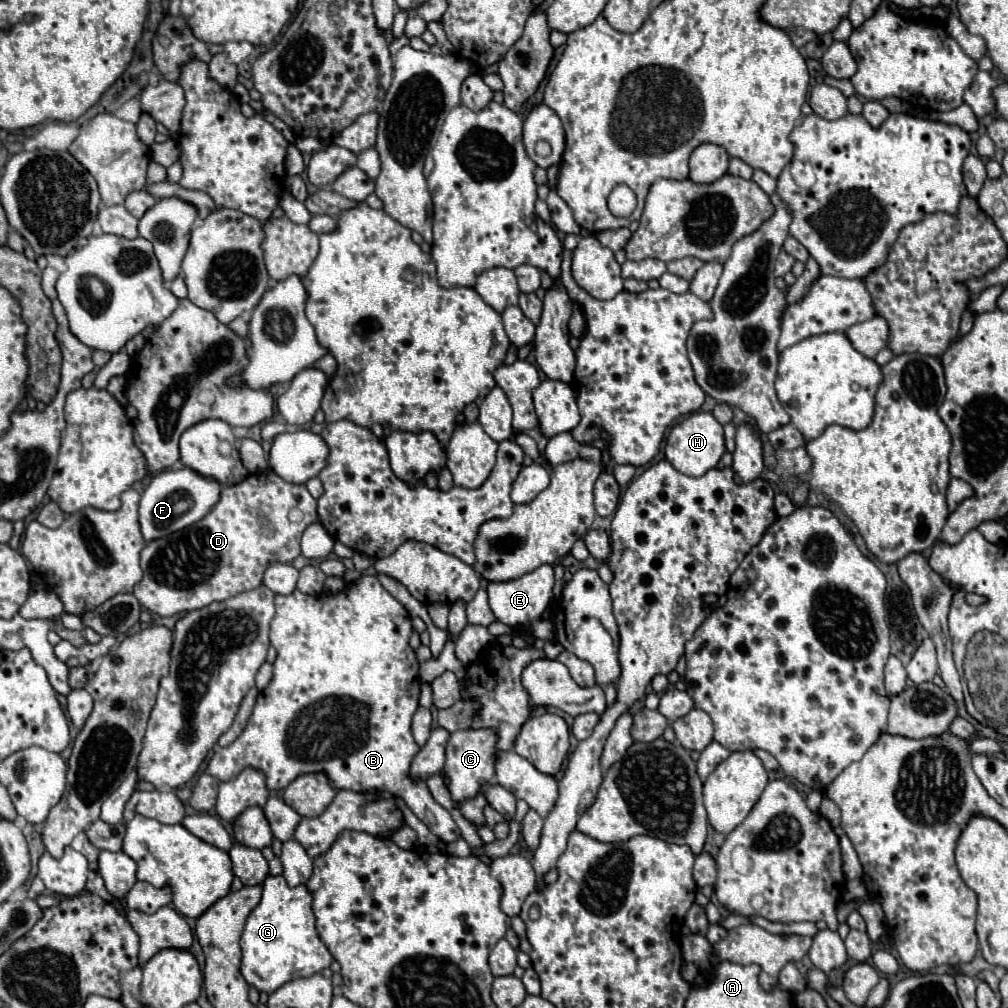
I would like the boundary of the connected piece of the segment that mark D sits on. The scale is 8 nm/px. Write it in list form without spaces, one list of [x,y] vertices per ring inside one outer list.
[[[272,470],[250,474],[238,484],[224,486],[220,502],[200,522],[170,536],[156,538],[142,548],[140,566],[144,578],[134,586],[134,596],[158,616],[174,616],[254,590],[262,584],[262,574],[268,564],[292,562],[300,556],[300,536],[312,522],[318,522],[316,500],[304,484],[290,484]]]

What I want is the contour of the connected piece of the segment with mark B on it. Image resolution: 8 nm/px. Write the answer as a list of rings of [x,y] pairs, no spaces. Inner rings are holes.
[[[370,574],[360,576],[356,582],[332,596],[308,596],[298,590],[288,596],[278,594],[276,616],[270,626],[270,644],[278,652],[272,664],[274,676],[258,694],[254,712],[242,734],[230,746],[214,752],[206,772],[220,782],[228,782],[250,766],[264,772],[268,790],[284,790],[300,774],[324,772],[330,786],[336,790],[386,790],[401,797],[432,834],[446,844],[456,842],[460,838],[460,830],[450,812],[430,798],[424,781],[410,776],[412,758],[420,750],[410,732],[410,722],[420,696],[418,660],[408,644],[410,634],[412,622],[406,608],[382,588],[376,576]]]

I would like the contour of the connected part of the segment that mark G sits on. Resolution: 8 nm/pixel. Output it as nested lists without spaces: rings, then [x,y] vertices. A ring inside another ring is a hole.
[[[268,876],[262,884],[262,900],[250,912],[242,932],[242,976],[260,992],[274,992],[282,984],[328,968],[332,954],[320,940],[314,926],[312,894],[304,884],[290,888],[284,876]]]

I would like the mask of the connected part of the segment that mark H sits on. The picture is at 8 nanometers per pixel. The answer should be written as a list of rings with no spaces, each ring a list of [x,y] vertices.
[[[694,412],[690,416],[686,416],[682,422],[678,422],[672,432],[668,434],[666,446],[664,446],[664,454],[666,460],[672,462],[672,466],[686,474],[686,476],[702,476],[708,470],[712,470],[720,456],[726,452],[724,446],[724,432],[722,432],[722,424],[718,424],[718,420],[714,420],[714,416],[710,412]]]

